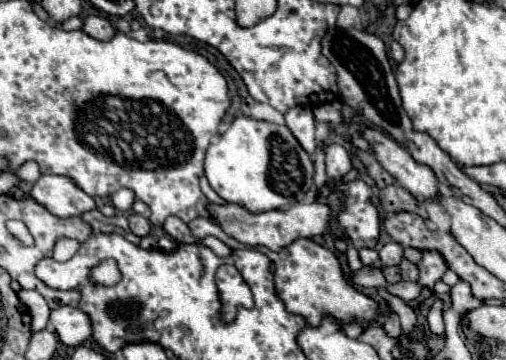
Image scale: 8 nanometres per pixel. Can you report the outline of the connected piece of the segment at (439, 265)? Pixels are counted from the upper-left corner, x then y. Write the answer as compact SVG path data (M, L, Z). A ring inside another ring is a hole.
M424 251L424 259L418 263L418 269L420 269L420 283L422 285L434 285L442 275L444 271L448 269L444 257L436 251Z

